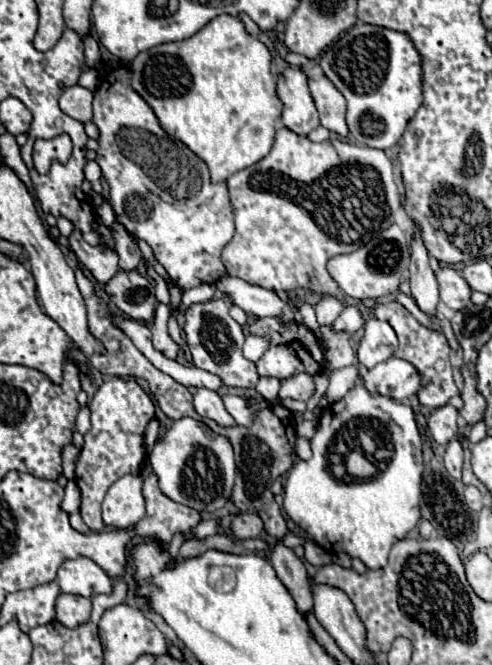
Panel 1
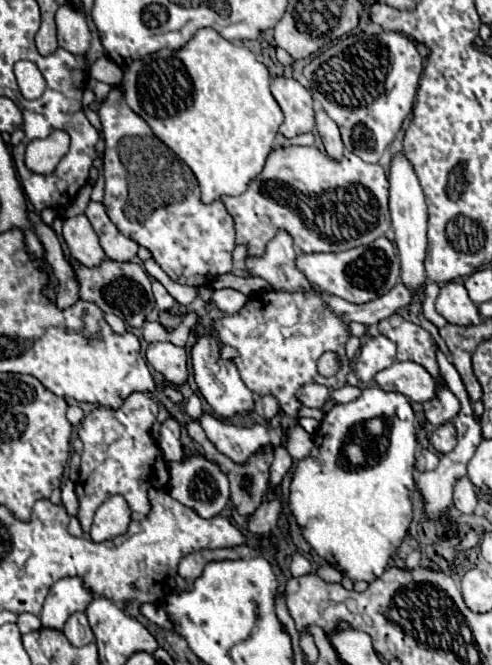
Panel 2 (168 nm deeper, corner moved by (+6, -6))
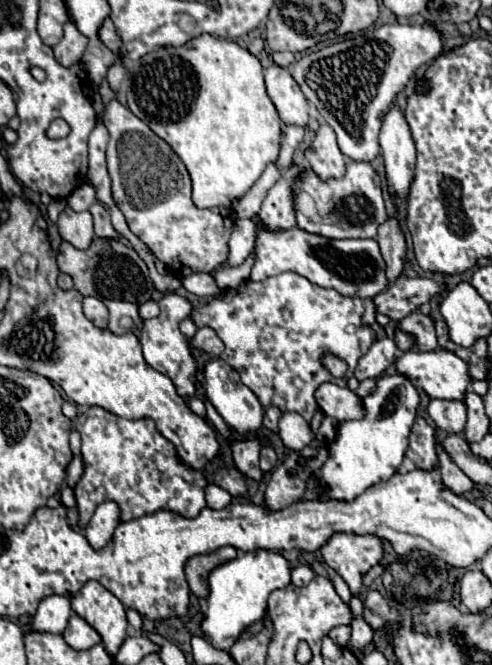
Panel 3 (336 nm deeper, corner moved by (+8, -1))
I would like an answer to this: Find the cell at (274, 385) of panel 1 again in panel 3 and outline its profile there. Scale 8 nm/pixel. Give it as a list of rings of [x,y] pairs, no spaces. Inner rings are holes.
[[[267,407],[265,409],[265,415],[263,415],[263,425],[271,431],[277,431],[277,421],[281,417],[281,409],[277,407]]]

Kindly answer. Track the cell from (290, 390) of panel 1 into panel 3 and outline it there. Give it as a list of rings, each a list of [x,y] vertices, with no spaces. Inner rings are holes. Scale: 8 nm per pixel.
[[[321,383],[315,391],[315,401],[335,421],[347,421],[355,417],[363,417],[363,409],[359,409],[359,397],[347,389],[333,383]]]

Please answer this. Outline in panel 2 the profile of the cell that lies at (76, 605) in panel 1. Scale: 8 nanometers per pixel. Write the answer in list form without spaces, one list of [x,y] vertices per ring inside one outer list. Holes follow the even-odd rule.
[[[77,612],[73,614],[67,624],[65,624],[65,630],[63,634],[67,636],[67,640],[73,644],[73,646],[87,646],[95,640],[91,628],[89,628],[89,622],[87,622],[87,616],[83,612]]]

